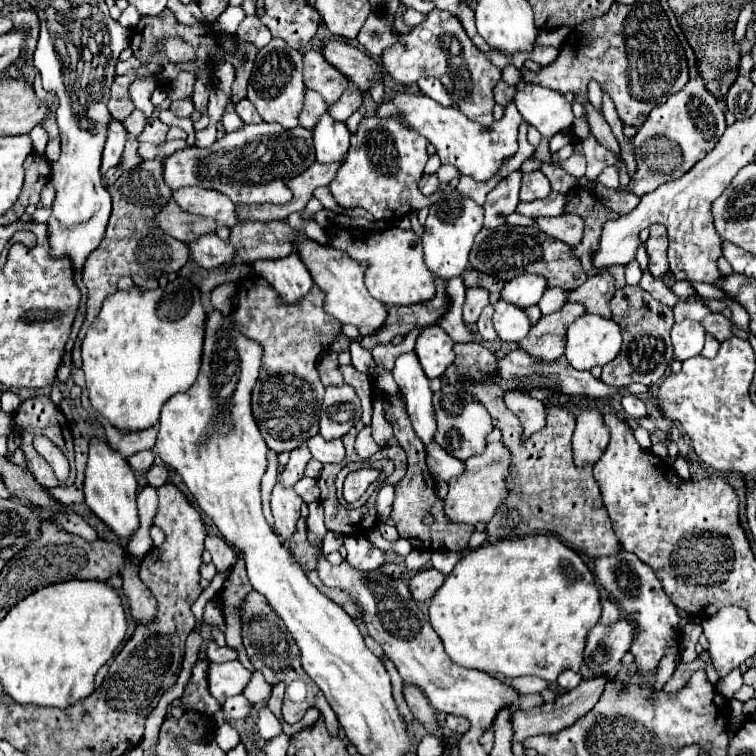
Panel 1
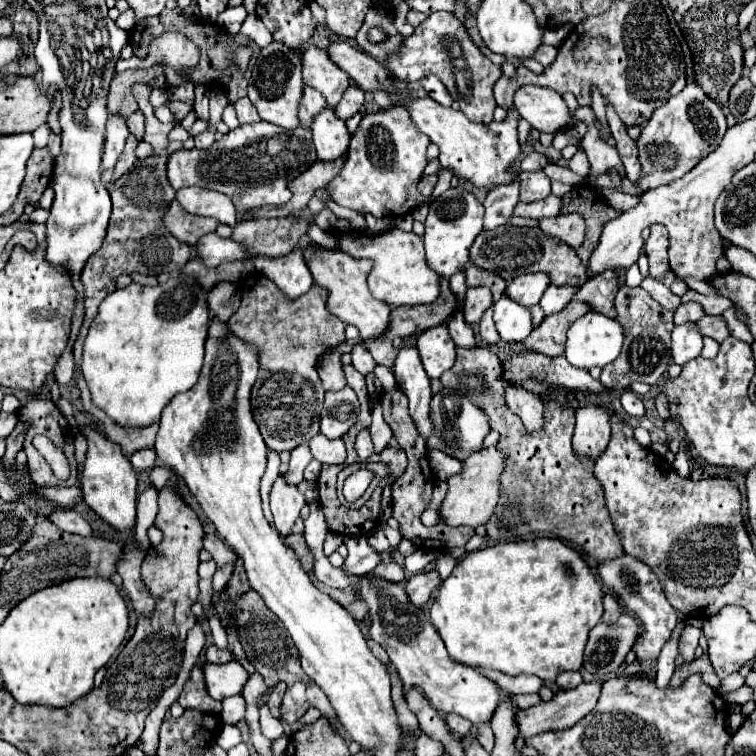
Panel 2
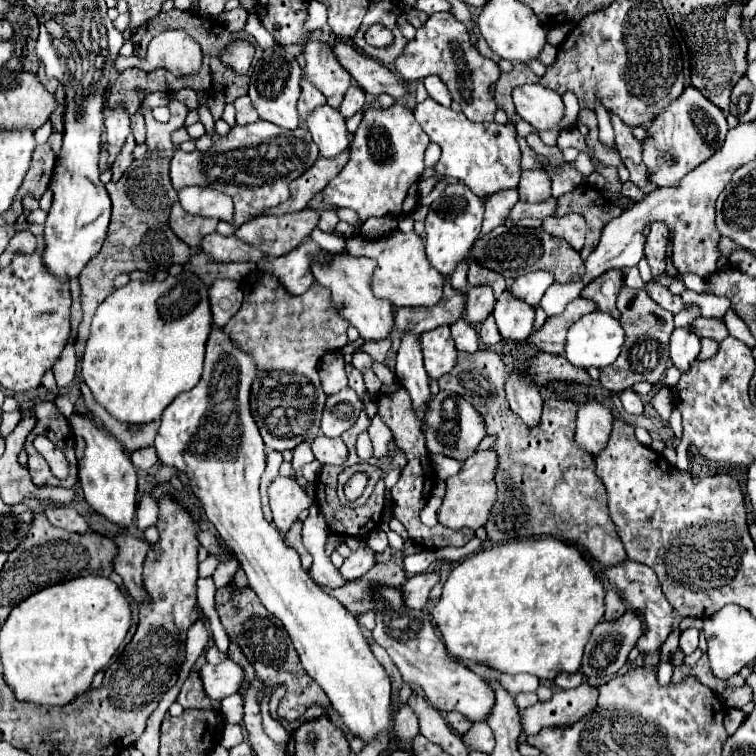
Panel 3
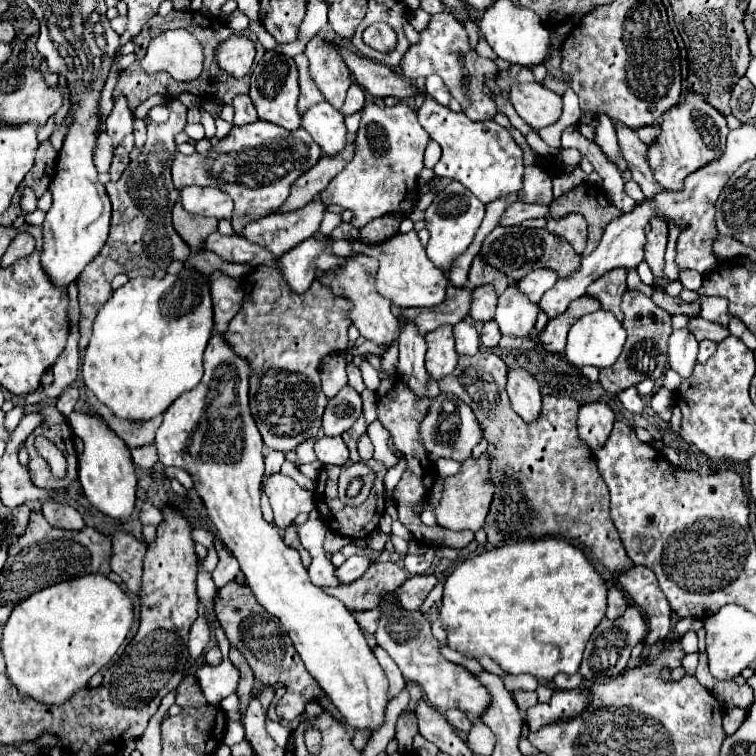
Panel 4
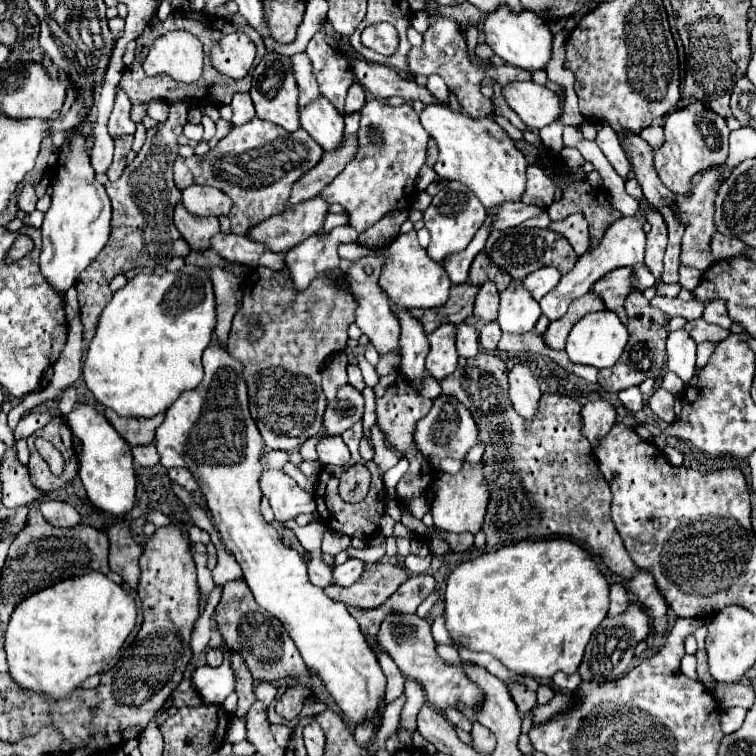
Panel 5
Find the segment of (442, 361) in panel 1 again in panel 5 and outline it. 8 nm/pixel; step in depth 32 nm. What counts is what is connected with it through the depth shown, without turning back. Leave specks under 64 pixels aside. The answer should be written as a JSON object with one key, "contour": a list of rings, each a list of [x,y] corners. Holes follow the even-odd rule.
{"contour":[[[442,324],[438,330],[428,334],[430,352],[426,356],[426,370],[436,378],[442,380],[456,370],[458,352],[456,352],[456,326]]]}

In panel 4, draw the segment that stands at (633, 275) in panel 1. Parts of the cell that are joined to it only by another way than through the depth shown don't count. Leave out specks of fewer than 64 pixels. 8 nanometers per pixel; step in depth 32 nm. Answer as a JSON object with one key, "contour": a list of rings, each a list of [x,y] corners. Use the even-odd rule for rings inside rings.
{"contour":[[[631,269],[628,271],[627,286],[631,290],[641,291],[648,297],[651,297],[653,294],[651,286],[646,286],[641,282],[636,269]]]}

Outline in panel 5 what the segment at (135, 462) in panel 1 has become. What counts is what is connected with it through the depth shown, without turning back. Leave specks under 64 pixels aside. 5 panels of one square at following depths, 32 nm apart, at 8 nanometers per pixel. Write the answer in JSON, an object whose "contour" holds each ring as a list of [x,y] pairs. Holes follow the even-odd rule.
{"contour":[[[144,444],[144,446],[136,446],[132,448],[132,454],[134,454],[134,460],[148,468],[148,466],[156,466],[160,462],[160,456],[158,456],[158,450],[154,444]]]}

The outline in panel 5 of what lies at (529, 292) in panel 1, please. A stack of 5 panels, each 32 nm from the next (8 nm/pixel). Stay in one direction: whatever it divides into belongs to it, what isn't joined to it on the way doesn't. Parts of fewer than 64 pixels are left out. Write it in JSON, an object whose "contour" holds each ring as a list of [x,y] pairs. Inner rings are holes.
{"contour":[[[544,266],[544,268],[528,274],[524,278],[524,286],[530,290],[532,296],[536,296],[536,300],[540,300],[542,296],[548,294],[548,290],[552,290],[560,282],[560,278],[562,278],[560,270],[556,270],[552,266]]]}

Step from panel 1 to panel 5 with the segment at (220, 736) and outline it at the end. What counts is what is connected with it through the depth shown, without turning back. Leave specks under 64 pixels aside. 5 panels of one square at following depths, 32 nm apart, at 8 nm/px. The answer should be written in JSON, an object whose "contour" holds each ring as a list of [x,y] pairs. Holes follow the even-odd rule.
{"contour":[[[232,718],[230,720],[230,728],[228,728],[226,740],[232,742],[232,744],[246,740],[246,720],[244,718]]]}

